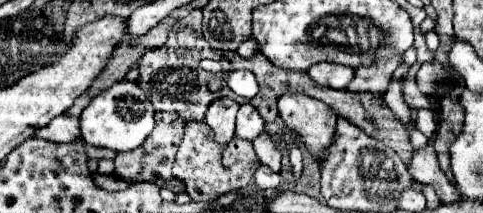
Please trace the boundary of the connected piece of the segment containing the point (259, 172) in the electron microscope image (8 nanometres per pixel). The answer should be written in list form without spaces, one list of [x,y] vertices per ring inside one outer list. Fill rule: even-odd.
[[[260,165],[260,167],[256,169],[256,173],[254,173],[254,181],[256,181],[258,189],[266,191],[266,189],[278,187],[280,181],[282,181],[282,175],[280,175],[280,173],[274,173],[274,171],[272,171],[270,167],[266,167],[266,165]]]

